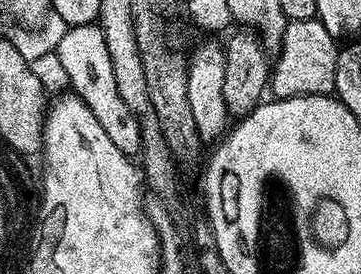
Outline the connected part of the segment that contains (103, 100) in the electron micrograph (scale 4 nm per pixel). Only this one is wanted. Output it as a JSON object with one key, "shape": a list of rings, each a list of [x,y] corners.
{"shape":[[[80,21],[77,27],[72,27],[60,40],[54,44],[54,50],[58,61],[62,61],[62,69],[66,69],[66,77],[68,78],[68,87],[81,99],[83,103],[88,105],[91,112],[94,113],[95,119],[100,127],[106,131],[106,135],[110,141],[118,149],[121,149],[124,155],[132,157],[141,150],[143,146],[143,126],[141,120],[132,108],[128,107],[118,93],[118,85],[114,76],[114,67],[111,64],[109,49],[106,48],[105,35],[102,33],[99,24],[92,21]]]}

